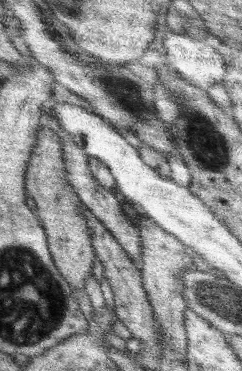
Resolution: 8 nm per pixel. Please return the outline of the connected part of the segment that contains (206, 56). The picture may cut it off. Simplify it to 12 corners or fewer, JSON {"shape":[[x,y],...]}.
{"shape":[[174,33],[168,63],[198,89],[226,77],[224,59],[202,41]]}

